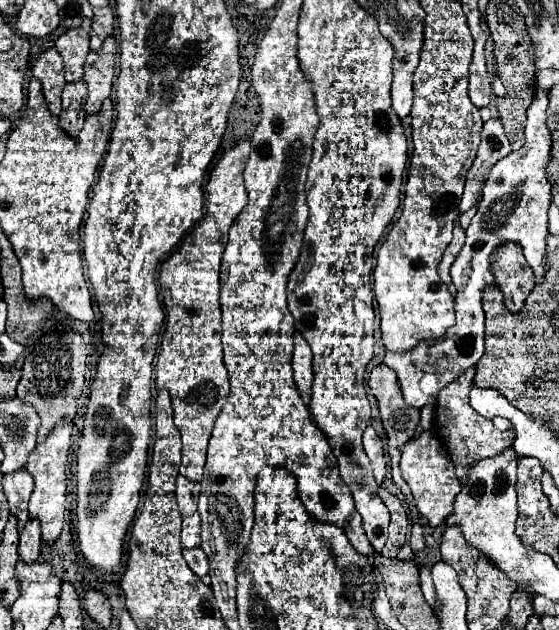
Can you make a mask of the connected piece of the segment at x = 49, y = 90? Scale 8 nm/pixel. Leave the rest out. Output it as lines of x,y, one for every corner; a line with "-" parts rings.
50,48
44,54
40,54
40,58
32,66
32,74
34,78
42,82
44,98
48,102
50,112
58,116
60,114
60,94
62,94
66,80
64,80
64,62
62,62
62,56
56,52
56,48

